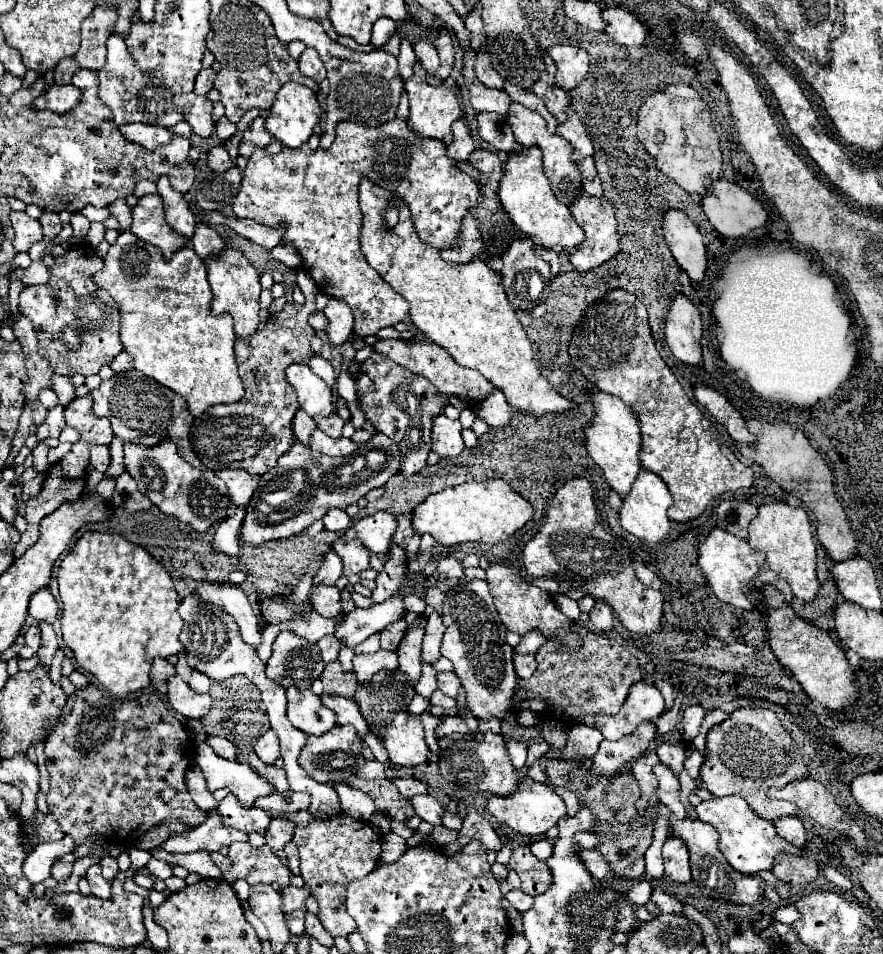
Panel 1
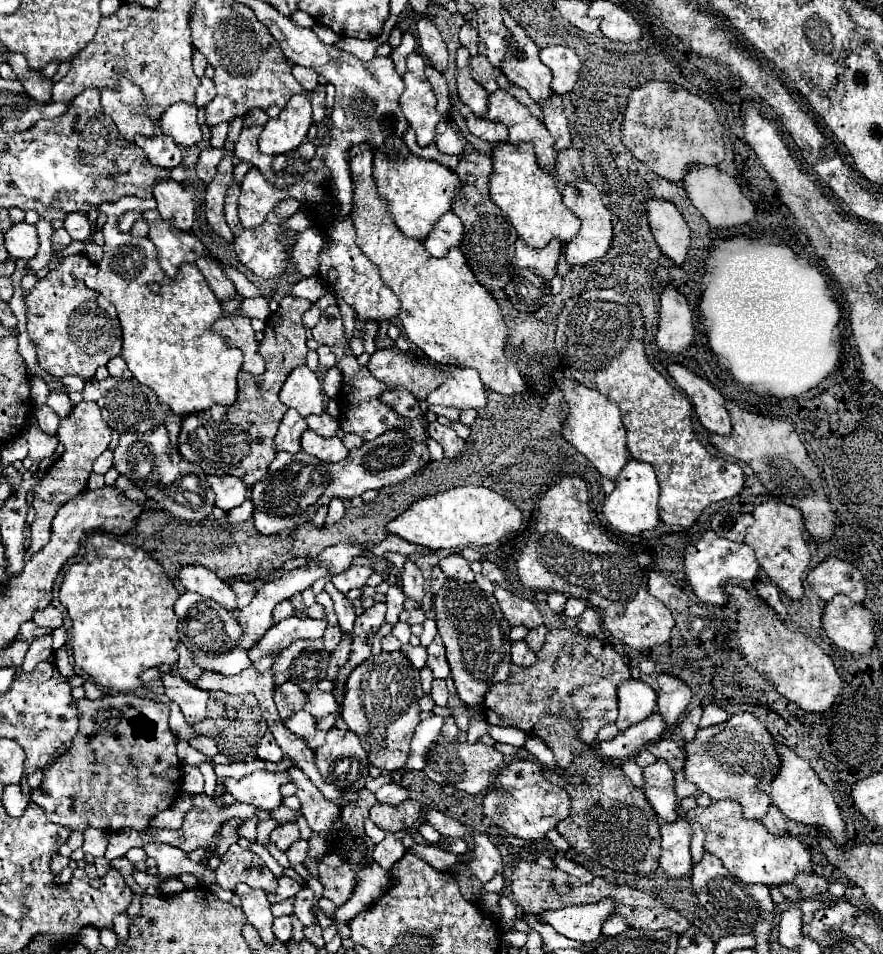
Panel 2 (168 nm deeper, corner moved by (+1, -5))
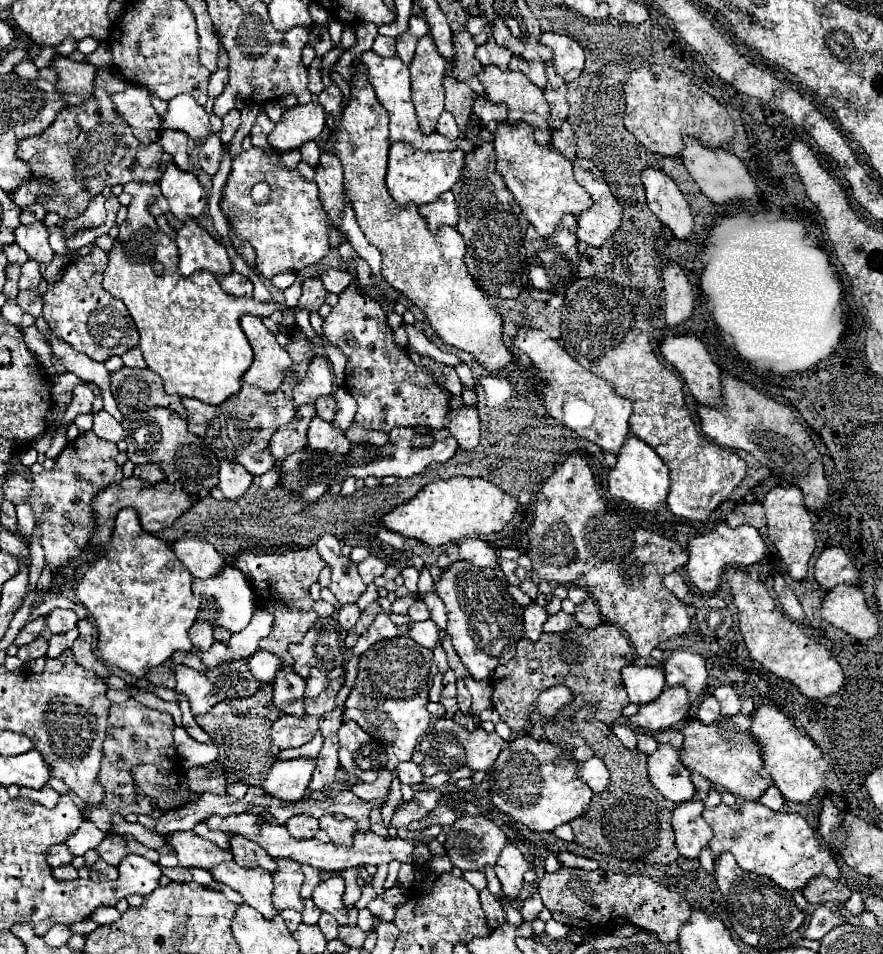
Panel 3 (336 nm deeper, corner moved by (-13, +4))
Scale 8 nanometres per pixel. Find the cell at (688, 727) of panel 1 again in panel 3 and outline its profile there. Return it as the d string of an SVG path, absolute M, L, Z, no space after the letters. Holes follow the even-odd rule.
M712 695L702 701L702 705L698 709L698 719L702 723L706 723L706 725L708 723L714 723L716 719L720 719L720 703Z

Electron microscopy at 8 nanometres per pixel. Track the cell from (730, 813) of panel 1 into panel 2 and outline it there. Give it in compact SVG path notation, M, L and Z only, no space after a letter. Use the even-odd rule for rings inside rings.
M718 800L708 808L694 808L688 812L688 818L694 818L706 830L704 850L722 860L724 868L746 884L774 884L790 882L798 872L812 872L810 854L804 844L792 836L774 836L762 822L746 820L742 816L742 806L736 800Z

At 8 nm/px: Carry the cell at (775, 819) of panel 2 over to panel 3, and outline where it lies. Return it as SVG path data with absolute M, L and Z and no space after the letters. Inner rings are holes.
M770 785L768 791L764 791L764 795L762 795L758 801L760 801L762 805L770 807L772 811L780 811L782 805L784 805L784 797L780 795L780 791L778 791L776 785Z

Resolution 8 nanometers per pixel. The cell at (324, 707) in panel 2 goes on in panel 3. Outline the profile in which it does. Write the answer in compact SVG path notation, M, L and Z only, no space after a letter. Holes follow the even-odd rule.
M312 669L310 677L306 679L306 689L304 689L304 697L318 697L324 689L326 689L328 677L324 671L320 669Z

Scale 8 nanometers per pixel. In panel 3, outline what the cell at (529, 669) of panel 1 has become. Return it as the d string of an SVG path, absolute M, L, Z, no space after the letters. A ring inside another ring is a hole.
M530 603L524 607L524 629L532 641L536 641L542 635L542 625L546 619L548 619L546 607L538 603Z

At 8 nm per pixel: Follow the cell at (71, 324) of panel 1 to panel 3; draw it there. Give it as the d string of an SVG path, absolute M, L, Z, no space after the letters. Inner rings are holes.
M92 249L92 253L72 261L64 275L48 285L48 293L44 295L44 319L56 331L58 339L64 339L76 351L100 363L114 355L124 355L138 345L138 331L126 305L110 297L102 287L106 267L108 255L102 249Z

